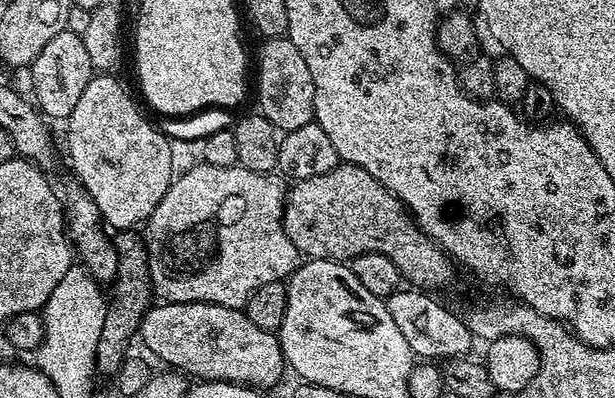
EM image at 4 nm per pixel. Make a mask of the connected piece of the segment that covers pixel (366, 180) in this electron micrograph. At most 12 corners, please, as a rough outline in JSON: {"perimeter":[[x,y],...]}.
{"perimeter":[[341,162],[296,181],[283,226],[298,253],[395,262],[414,289],[453,261],[405,203]]}

